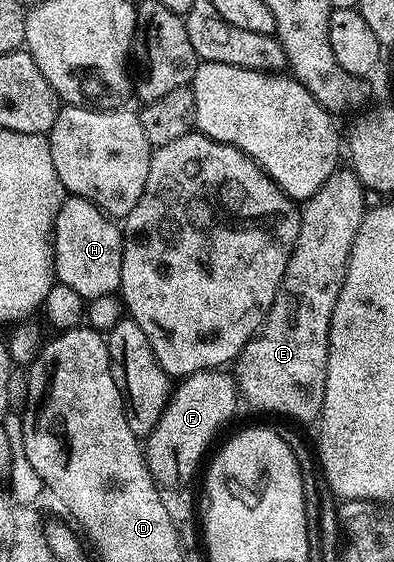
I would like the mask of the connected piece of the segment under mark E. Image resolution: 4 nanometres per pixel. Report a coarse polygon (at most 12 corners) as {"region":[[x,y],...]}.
{"region":[[340,166],[303,201],[264,325],[234,364],[250,407],[324,405],[330,318],[366,211]]}

